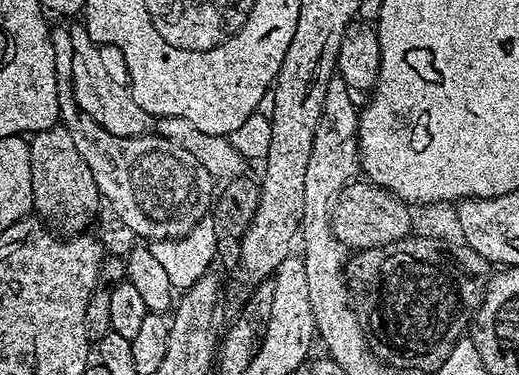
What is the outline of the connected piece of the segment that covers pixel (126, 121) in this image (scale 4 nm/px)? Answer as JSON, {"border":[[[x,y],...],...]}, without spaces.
{"border":[[[82,22],[70,24],[73,37],[73,93],[77,97],[77,105],[101,129],[113,133],[117,137],[137,137],[154,132],[156,116],[145,113],[141,105],[137,105],[131,96],[131,88],[122,78],[111,72],[109,64],[103,60],[100,44],[89,37],[86,26]]]}

